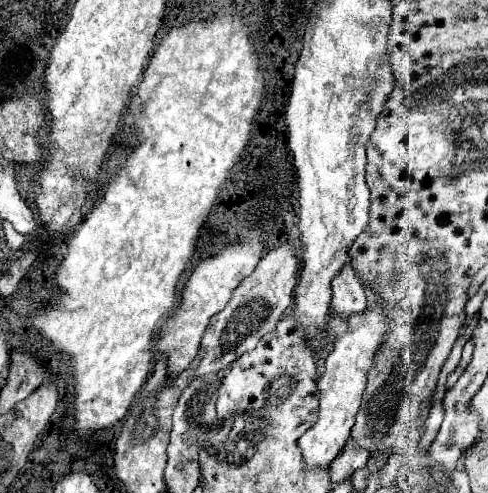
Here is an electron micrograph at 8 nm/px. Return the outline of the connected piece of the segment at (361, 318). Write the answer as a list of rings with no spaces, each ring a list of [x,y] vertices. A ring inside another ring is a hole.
[[[377,297],[369,301],[365,311],[349,317],[349,331],[335,341],[333,351],[325,359],[325,375],[319,379],[319,421],[299,439],[307,467],[327,467],[349,439],[351,427],[355,425],[355,415],[367,389],[367,375],[375,367],[375,355],[383,347],[387,331],[391,331],[387,303]]]

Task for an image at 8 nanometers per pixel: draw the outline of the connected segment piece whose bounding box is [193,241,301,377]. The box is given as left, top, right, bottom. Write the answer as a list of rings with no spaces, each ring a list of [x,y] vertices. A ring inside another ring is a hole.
[[[287,241],[271,249],[259,261],[255,271],[249,277],[245,277],[241,285],[233,291],[227,307],[215,317],[211,317],[211,323],[207,325],[207,331],[201,341],[205,349],[205,357],[195,369],[193,373],[195,377],[205,377],[207,373],[215,373],[219,371],[219,367],[227,369],[245,351],[253,349],[265,333],[275,329],[277,321],[293,305],[293,293],[299,279],[299,269],[301,269],[301,259],[297,257],[297,249]]]

